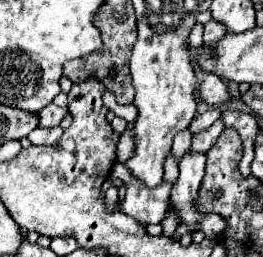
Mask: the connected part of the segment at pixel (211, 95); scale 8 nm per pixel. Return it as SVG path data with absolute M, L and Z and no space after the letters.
M219 75L205 77L205 81L201 83L199 91L201 91L201 99L205 103L209 103L211 107L221 107L221 105L227 105L231 101L229 87L221 81Z

